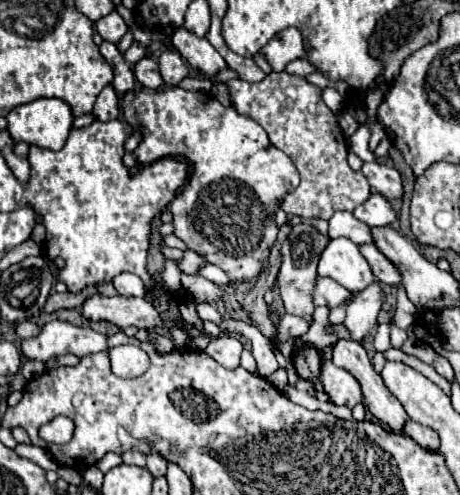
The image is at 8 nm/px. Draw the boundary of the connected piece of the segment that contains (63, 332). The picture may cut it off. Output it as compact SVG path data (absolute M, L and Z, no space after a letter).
M56 319L46 323L36 337L24 339L20 349L26 359L36 361L48 361L50 357L64 353L86 357L90 353L106 351L106 335Z

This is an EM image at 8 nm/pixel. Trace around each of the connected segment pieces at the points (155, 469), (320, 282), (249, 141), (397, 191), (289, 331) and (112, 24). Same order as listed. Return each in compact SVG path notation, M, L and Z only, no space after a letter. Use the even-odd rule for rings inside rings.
M150 453L150 455L146 457L146 461L148 461L146 469L152 473L152 477L164 477L164 475L166 475L168 463L166 463L164 457L160 457L160 455L156 455L156 453Z
M316 277L316 287L312 291L312 301L316 307L326 305L326 307L336 307L342 301L346 301L350 297L350 291L342 285L338 285L334 279L324 279L324 277Z
M142 87L140 93L126 91L120 99L120 107L122 119L132 127L132 131L142 133L142 141L134 149L136 163L148 165L162 157L178 157L188 159L192 165L188 183L168 205L174 217L174 235L182 239L188 249L200 253L208 263L220 267L230 279L228 285L234 287L240 281L258 279L262 265L270 255L270 247L278 237L274 213L280 209L284 195L292 193L300 185L300 175L292 159L270 143L266 131L256 121L236 113L234 107L224 107L208 93L186 91L182 87L172 87L166 91Z
M364 163L362 169L360 169L370 187L376 189L380 195L384 195L388 201L392 199L402 199L402 179L400 179L400 173L390 165L390 163Z
M282 315L280 317L280 323L276 327L276 335L272 339L272 347L274 351L276 349L276 343L284 343L284 341L290 341L290 339L296 339L300 335L304 335L308 331L308 325L306 321L302 321L302 317L294 317L294 315Z
M118 11L106 15L106 17L100 17L98 21L94 21L94 29L102 35L104 41L110 41L110 43L118 43L122 39L122 35L126 33L126 23L122 21L122 17L118 15Z

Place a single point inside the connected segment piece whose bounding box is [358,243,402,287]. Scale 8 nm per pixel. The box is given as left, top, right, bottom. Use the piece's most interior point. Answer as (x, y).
(383, 270)

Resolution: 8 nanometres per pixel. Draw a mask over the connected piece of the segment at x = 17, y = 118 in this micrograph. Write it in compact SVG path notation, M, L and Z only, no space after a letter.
M36 99L36 101L14 107L6 115L6 121L8 121L6 129L8 129L8 133L14 141L24 141L28 145L58 151L58 149L62 149L62 145L66 143L68 133L72 131L74 117L70 113L70 107L60 99Z

